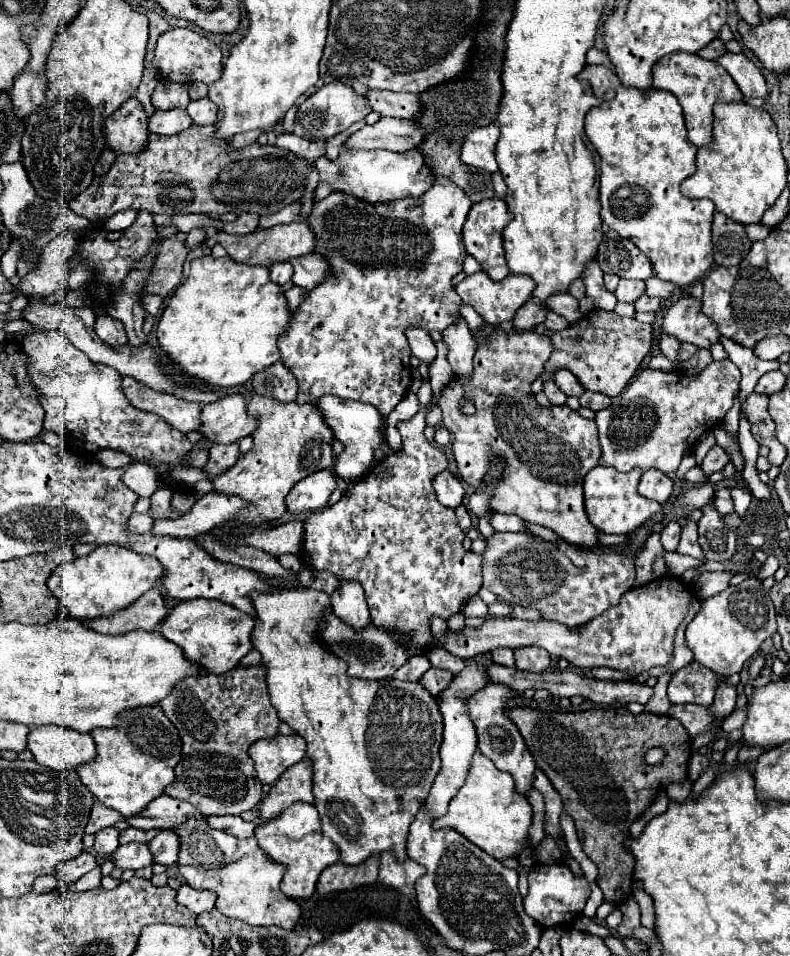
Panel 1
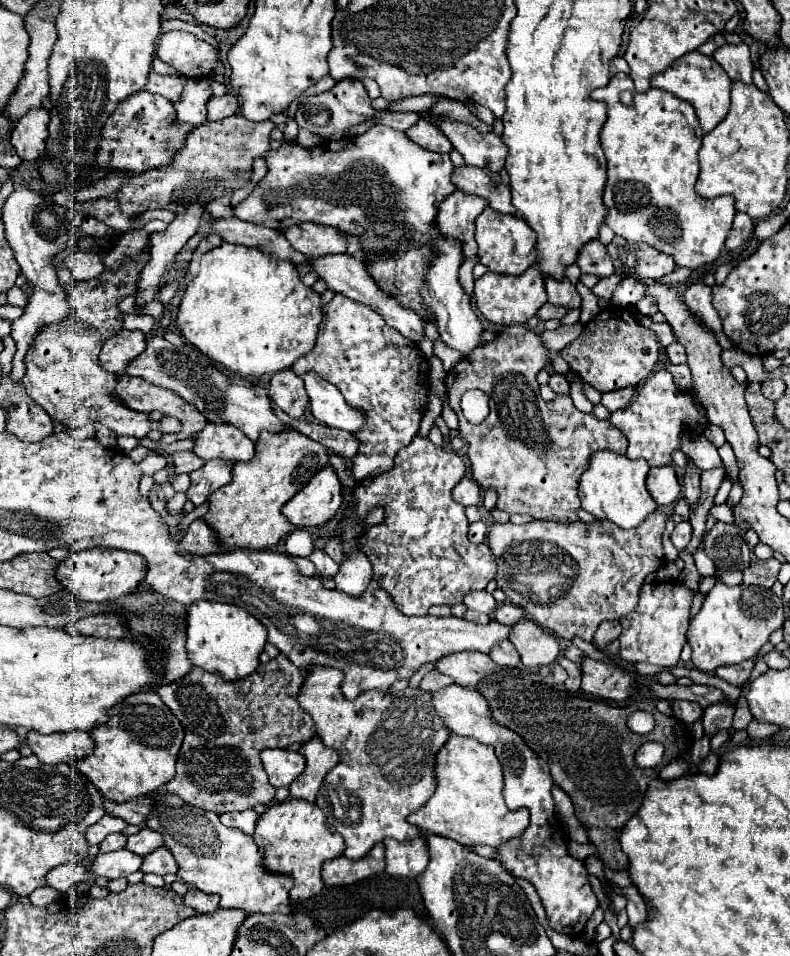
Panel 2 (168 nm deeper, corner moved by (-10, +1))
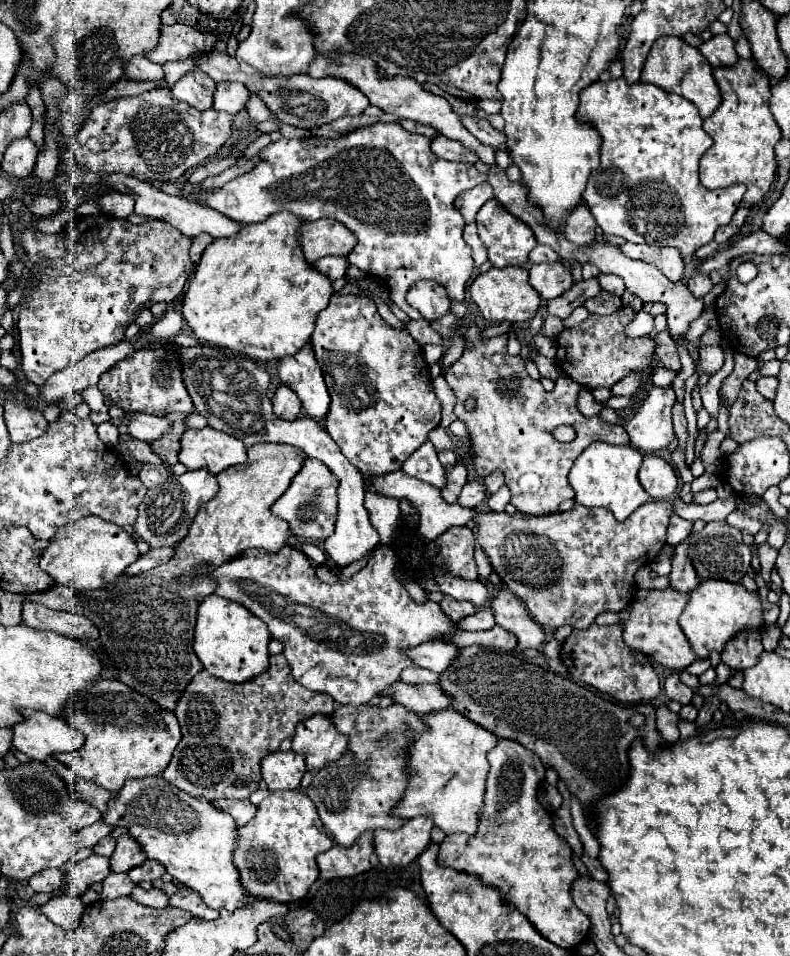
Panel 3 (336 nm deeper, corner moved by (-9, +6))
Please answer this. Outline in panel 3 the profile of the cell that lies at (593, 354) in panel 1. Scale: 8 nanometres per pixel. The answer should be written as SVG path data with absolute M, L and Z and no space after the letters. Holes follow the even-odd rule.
M621 307L619 311L611 313L611 315L589 315L587 321L583 321L577 327L565 329L559 337L557 337L557 365L563 369L565 375L569 375L573 381L577 381L579 385L585 385L589 389L597 389L597 387L613 387L617 381L621 381L623 377L627 377L633 371L643 371L651 365L653 361L653 353L655 353L655 341L651 337L627 337L627 325L631 319L631 309Z

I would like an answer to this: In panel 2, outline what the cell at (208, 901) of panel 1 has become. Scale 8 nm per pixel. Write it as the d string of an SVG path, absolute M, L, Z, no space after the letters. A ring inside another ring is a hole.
M188 888L188 892L182 896L186 906L192 906L198 910L198 914L212 914L218 908L220 898L214 894L198 892L198 888Z

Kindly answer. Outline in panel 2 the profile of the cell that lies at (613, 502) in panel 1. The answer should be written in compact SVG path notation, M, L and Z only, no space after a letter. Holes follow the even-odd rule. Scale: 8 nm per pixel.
M610 450L590 456L590 466L584 470L578 482L582 508L594 514L598 520L610 520L620 528L636 528L648 514L656 510L656 502L644 484L648 470L650 466L646 460L630 460Z

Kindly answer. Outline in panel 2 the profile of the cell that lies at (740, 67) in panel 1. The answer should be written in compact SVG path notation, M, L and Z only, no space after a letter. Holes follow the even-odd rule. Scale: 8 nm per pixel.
M724 44L722 48L718 48L712 58L726 70L726 74L732 80L742 80L744 84L752 82L752 62L750 62L750 52L746 44Z

